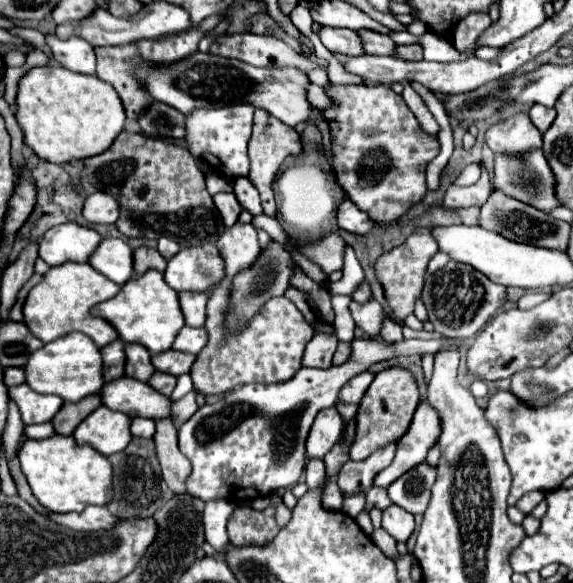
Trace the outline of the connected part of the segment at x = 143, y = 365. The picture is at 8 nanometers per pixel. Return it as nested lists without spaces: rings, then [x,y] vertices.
[[[126,344],[126,376],[148,382],[154,370],[152,356],[142,344]]]

